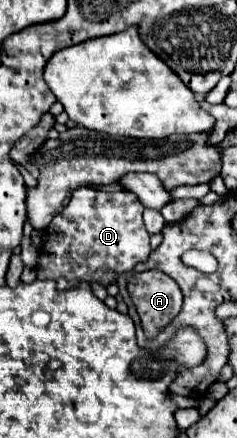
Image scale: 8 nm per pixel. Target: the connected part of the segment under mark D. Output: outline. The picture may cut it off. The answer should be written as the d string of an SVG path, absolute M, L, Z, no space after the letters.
M88 186L78 188L68 206L46 228L48 240L42 246L36 266L38 278L56 280L60 290L78 288L82 282L114 284L120 274L148 260L150 234L142 224L142 212L142 202L128 190L104 192Z

